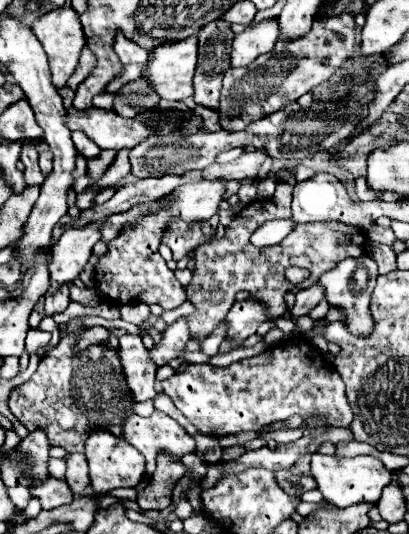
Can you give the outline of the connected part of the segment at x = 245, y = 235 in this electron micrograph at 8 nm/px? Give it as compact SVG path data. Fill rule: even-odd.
M278 182L276 192L270 200L254 200L252 204L244 206L234 220L226 226L226 232L222 238L212 240L194 252L196 270L192 276L192 282L184 288L186 300L196 308L194 314L186 316L190 338L202 342L212 334L212 330L226 318L228 310L236 302L236 294L240 290L250 292L256 296L256 300L264 300L268 304L268 318L284 316L286 312L286 300L284 294L300 292L318 282L318 276L330 268L334 268L344 258L360 258L366 254L368 236L366 232L360 232L360 228L352 228L348 224L340 224L336 220L332 222L314 222L314 224L296 224L294 230L276 246L270 248L256 248L250 244L252 232L262 226L268 220L278 218L292 218L290 212L292 202L292 186ZM288 266L302 266L310 270L310 278L304 280L300 286L292 286L284 278L284 270Z

